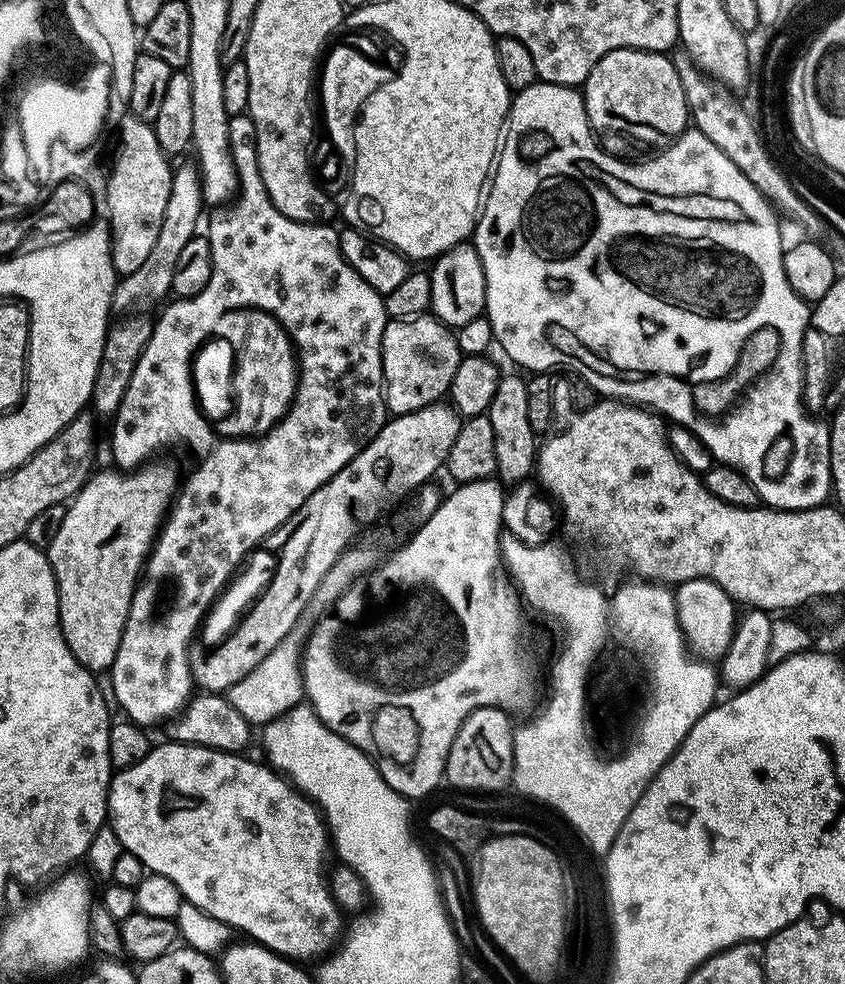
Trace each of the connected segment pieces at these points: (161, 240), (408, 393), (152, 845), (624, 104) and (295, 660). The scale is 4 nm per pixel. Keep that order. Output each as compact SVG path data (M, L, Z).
M191 163L177 167L172 174L172 185L170 186L170 198L166 202L166 214L162 214L162 230L146 262L138 266L130 275L123 277L117 283L112 295L112 312L126 312L122 314L144 314L147 308L152 308L165 295L171 293L174 282L174 266L178 266L178 258L186 242L197 235L196 223L200 220L200 211L206 208L204 191L200 188L199 171Z
M425 314L413 320L389 320L380 343L384 363L384 402L392 416L413 412L435 404L449 391L462 353L456 345L453 329L441 324L435 315Z
M167 743L160 744L157 748L155 745L148 751L146 758L142 758L142 762L129 768L119 769L108 785L110 827L120 839L123 851L134 854L142 861L149 873L170 878L170 882L178 886L181 897L187 903L198 906L206 914L218 918L223 924L227 924L229 929L241 928L248 935L245 937L264 945L271 952L277 952L280 956L291 958L296 962L304 962L307 956L321 955L320 957L323 957L331 953L341 939L340 916L342 917L342 912L336 906L336 899L332 897L326 872L324 876L324 847L329 847L330 836L326 831L326 821L319 807L267 763L255 764L252 760L243 760L245 758L243 755L234 752L219 752L197 744Z
M619 48L606 54L584 79L582 95L588 116L594 112L592 100L600 100L598 102L600 108L608 106L616 114L632 114L632 116L640 112L640 124L652 122L658 128L672 132L677 138L690 124L690 113L682 90L682 82L674 70L671 59L658 52L639 52L636 48Z
M289 638L274 646L274 650L270 650L270 654L266 654L266 658L262 658L262 662L258 662L258 666L254 666L254 670L246 674L246 678L234 682L234 686L228 688L226 699L249 724L266 725L305 699L302 652L294 640Z

